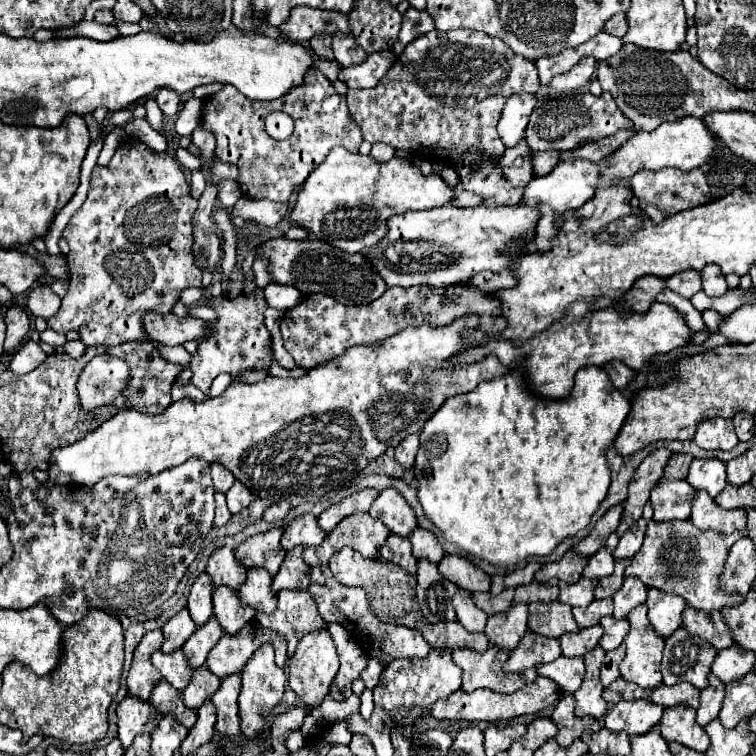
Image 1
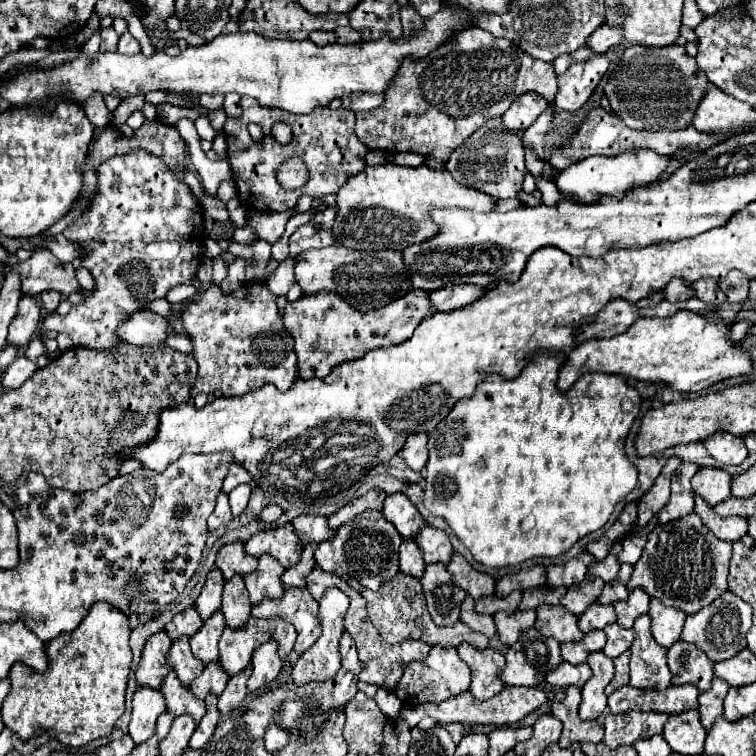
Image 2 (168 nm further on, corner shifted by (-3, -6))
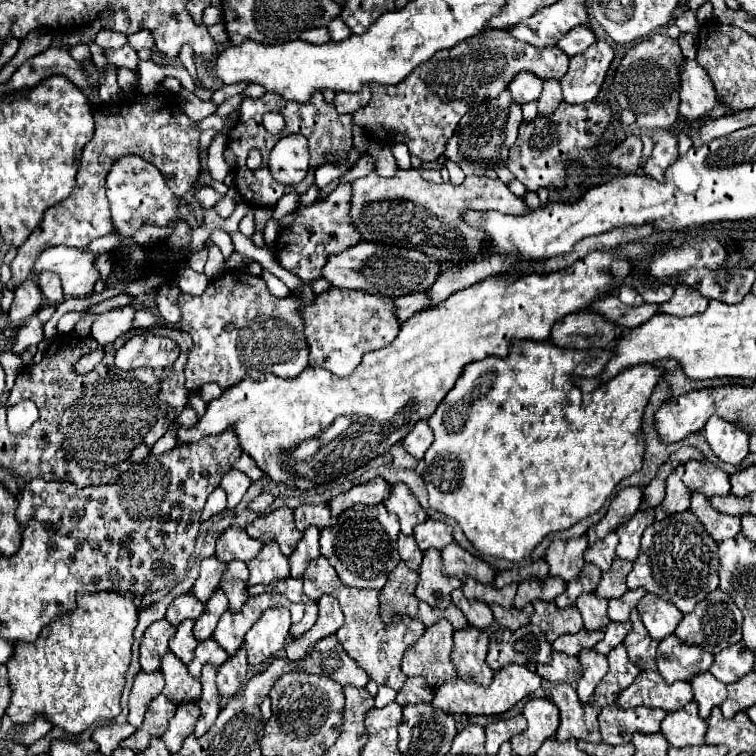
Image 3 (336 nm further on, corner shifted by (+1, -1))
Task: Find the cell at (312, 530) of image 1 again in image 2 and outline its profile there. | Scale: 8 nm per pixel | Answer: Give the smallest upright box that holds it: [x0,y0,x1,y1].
[292,515,334,545]

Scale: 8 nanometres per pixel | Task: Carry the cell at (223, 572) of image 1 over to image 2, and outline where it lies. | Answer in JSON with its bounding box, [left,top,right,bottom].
[216,543,258,579]

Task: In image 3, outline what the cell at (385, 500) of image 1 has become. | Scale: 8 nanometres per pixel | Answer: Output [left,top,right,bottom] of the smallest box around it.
[384,482,428,536]

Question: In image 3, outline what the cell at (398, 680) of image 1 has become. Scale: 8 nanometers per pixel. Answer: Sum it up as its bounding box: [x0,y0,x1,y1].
[402,618,456,690]

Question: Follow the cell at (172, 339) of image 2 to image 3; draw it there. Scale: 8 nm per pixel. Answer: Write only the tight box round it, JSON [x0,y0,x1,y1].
[134,310,158,328]

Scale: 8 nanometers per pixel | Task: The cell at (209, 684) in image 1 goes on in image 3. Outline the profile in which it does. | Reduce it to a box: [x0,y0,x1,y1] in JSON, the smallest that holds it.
[188,638,228,678]

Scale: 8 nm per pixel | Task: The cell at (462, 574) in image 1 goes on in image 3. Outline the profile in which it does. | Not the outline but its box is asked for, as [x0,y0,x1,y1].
[442,542,496,584]

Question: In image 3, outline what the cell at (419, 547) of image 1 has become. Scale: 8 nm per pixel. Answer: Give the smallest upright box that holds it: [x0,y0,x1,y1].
[414,518,454,552]

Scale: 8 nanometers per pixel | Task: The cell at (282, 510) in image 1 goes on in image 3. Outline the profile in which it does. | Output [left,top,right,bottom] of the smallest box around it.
[248,494,274,514]

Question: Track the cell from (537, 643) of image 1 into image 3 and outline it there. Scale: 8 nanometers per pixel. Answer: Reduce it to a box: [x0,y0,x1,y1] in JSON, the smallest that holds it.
[488,624,552,672]

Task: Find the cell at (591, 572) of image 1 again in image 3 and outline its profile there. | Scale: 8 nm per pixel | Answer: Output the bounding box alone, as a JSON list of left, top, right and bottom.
[586,532,618,570]

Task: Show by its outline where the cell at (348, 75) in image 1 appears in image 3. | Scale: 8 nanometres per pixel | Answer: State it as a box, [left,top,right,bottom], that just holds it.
[334,86,370,114]

